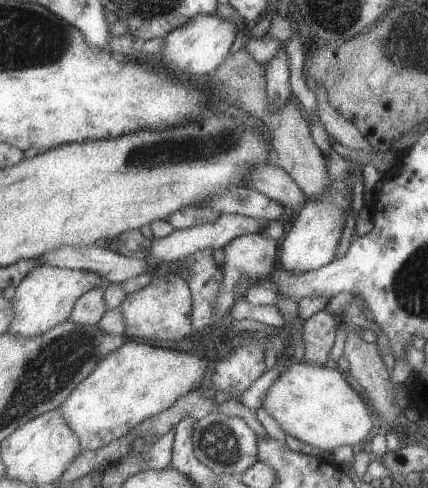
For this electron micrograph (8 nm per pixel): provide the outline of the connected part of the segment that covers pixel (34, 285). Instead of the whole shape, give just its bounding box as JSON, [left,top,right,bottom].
[12,265,99,337]

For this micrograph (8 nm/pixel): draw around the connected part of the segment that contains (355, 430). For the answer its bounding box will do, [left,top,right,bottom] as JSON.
[261,361,374,452]

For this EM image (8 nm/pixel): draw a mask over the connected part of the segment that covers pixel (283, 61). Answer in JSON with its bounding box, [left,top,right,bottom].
[265,46,293,104]

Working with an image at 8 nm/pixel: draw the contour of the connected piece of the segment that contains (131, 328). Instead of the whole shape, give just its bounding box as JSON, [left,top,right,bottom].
[121,275,193,340]

